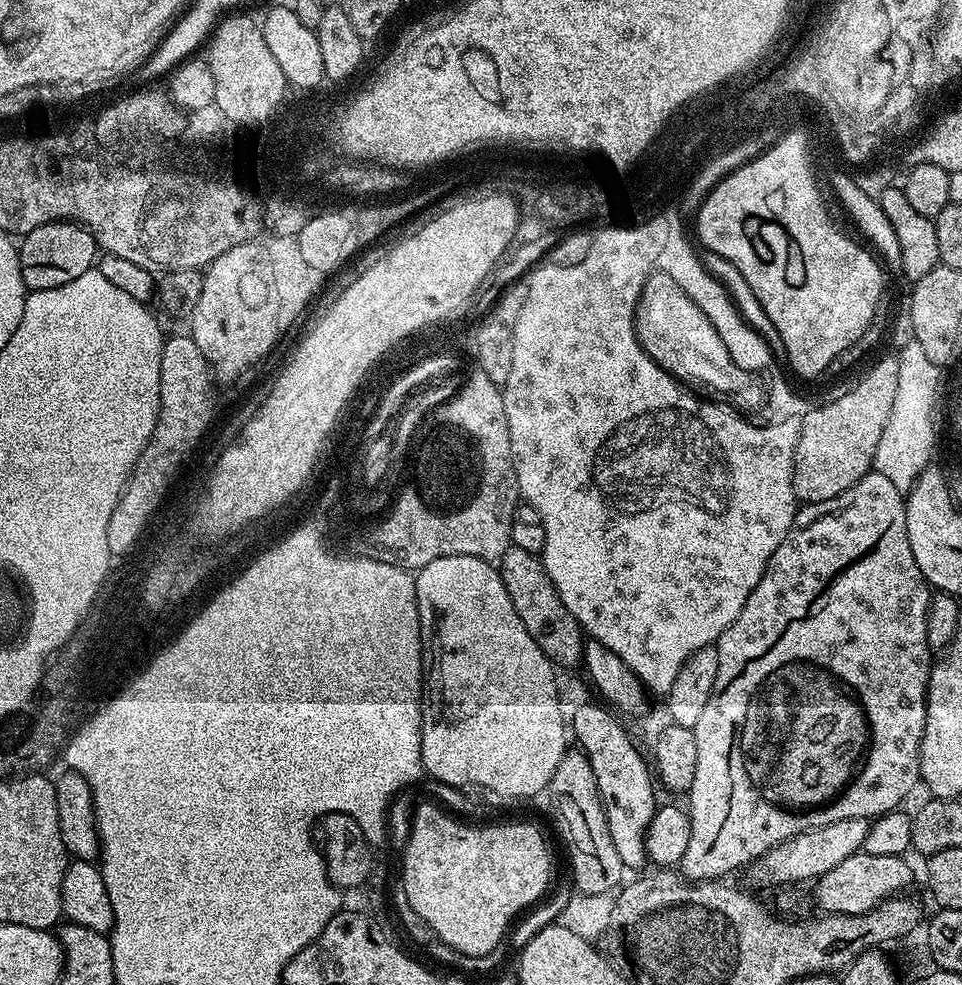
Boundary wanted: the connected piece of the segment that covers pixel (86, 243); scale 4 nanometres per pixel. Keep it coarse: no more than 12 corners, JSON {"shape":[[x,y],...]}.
{"shape":[[53,222],[19,241],[24,287],[66,286],[93,271],[96,239]]}

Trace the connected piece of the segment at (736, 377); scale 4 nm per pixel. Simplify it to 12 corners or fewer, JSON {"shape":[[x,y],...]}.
{"shape":[[655,272],[636,303],[636,337],[677,381],[750,410],[752,373],[734,366],[709,319]]}

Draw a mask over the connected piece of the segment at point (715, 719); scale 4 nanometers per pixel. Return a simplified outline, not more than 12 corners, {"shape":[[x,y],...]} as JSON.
{"shape":[[905,493],[797,507],[716,641],[683,879],[897,811]]}

